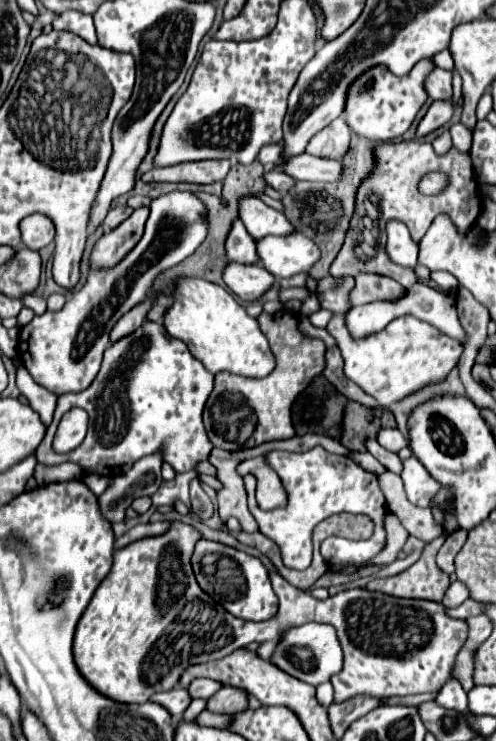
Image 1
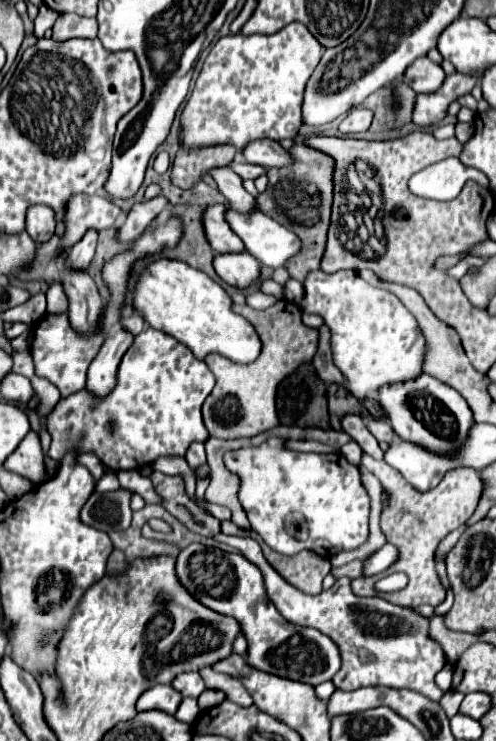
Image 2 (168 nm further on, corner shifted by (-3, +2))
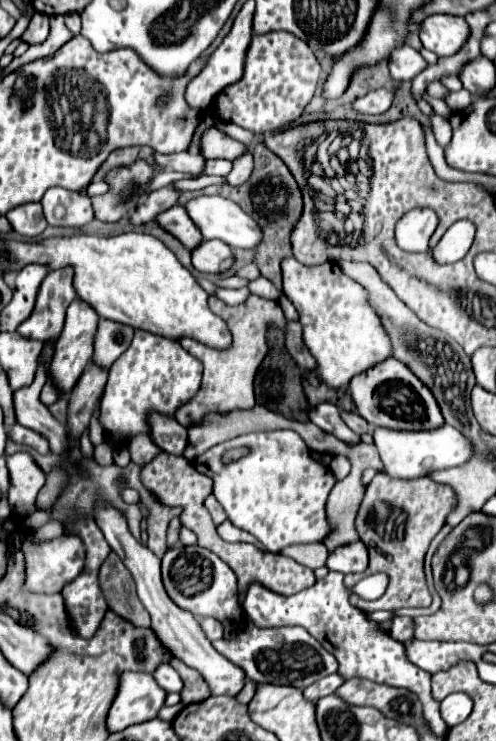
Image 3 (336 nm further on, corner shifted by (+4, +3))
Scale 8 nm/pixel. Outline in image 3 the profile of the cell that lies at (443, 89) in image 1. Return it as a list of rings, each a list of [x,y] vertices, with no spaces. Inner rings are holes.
[[[396,46],[388,58],[390,76],[396,82],[412,80],[420,70],[424,70],[424,66],[428,66],[426,60],[420,56],[418,50],[410,46]]]

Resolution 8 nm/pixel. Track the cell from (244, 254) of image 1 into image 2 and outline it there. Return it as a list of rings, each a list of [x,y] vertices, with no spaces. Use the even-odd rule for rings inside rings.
[[[209,205],[205,211],[203,223],[205,223],[205,233],[207,233],[207,239],[211,243],[213,253],[219,255],[219,253],[245,251],[243,241],[229,227],[225,213],[227,213],[227,205]]]

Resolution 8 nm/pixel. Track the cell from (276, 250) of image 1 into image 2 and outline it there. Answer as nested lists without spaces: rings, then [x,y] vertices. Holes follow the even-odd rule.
[[[229,209],[227,221],[243,239],[245,249],[263,265],[273,269],[285,267],[285,263],[301,251],[299,237],[269,215],[259,211],[251,215],[239,215]]]

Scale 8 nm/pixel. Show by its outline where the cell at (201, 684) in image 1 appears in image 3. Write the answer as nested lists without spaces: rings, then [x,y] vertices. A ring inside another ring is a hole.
[[[164,662],[154,670],[154,680],[166,690],[166,692],[180,692],[182,690],[182,678],[176,674],[176,670]]]

